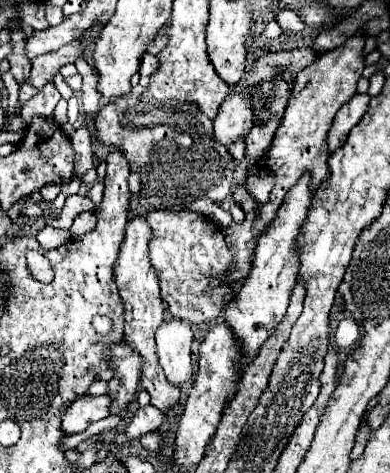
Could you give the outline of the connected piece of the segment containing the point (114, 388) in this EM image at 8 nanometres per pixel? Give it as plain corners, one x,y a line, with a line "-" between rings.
124,341
112,343
106,347
102,357
108,361
108,369
114,371
114,377
106,387
106,395
112,399
110,415
118,415
128,409
142,377
142,357

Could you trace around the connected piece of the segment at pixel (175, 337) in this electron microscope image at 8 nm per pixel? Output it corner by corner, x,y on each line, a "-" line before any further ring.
166,319
156,331
160,365
174,385
182,385
192,377
192,341
194,333
182,319

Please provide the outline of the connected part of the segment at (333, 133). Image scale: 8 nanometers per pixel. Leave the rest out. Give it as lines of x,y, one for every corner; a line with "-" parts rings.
356,93
354,101
350,101
350,105
344,105
336,117
334,117
334,123
330,127
330,133
328,133
328,151
336,151
338,147
342,147
342,141
346,141
350,129
354,125
360,123
360,119
364,117
366,109
368,109
368,103
370,103
370,97
368,95
360,95

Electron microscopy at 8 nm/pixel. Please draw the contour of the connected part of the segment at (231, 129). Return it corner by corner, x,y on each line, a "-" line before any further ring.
230,95
214,119
214,141
222,143
224,147
230,147
236,141
244,141
246,135
252,129
252,117
250,117
250,95

